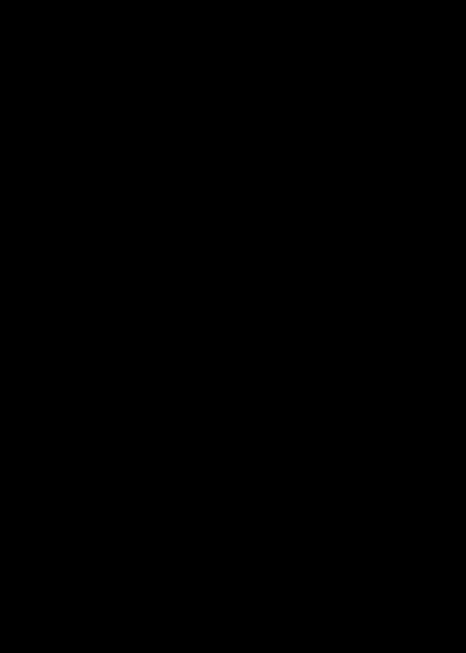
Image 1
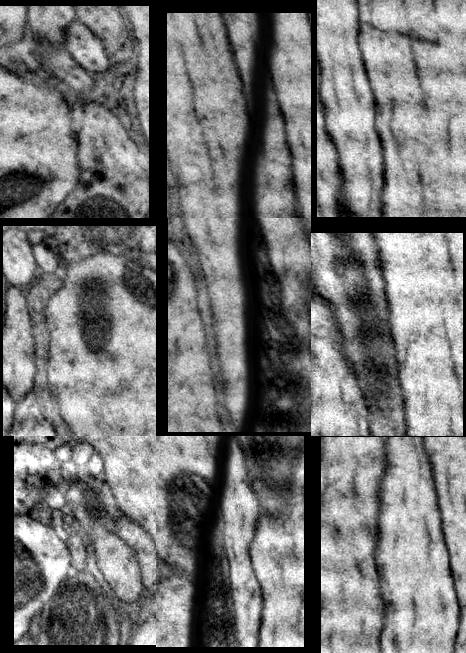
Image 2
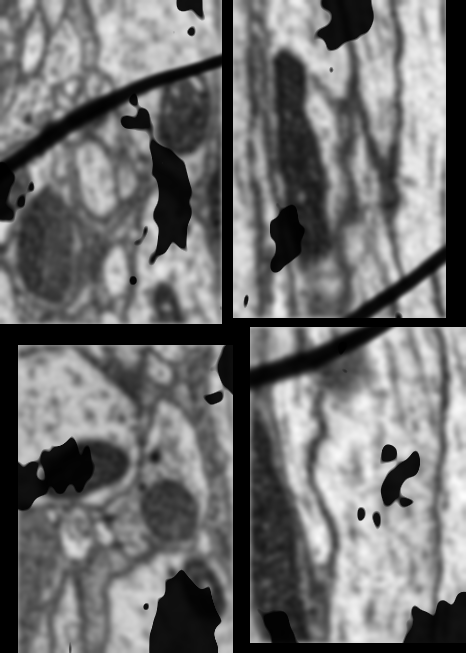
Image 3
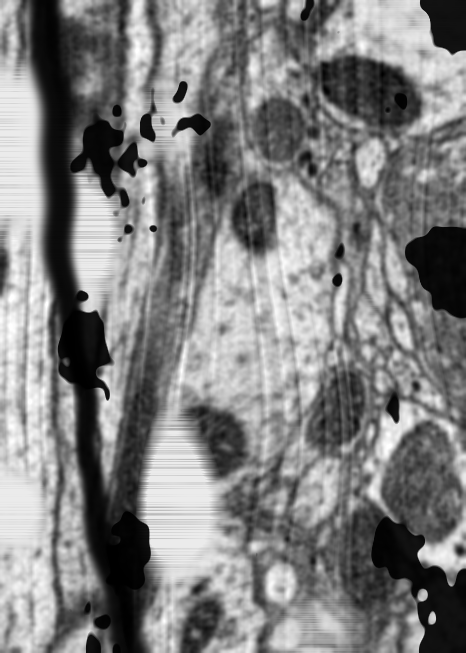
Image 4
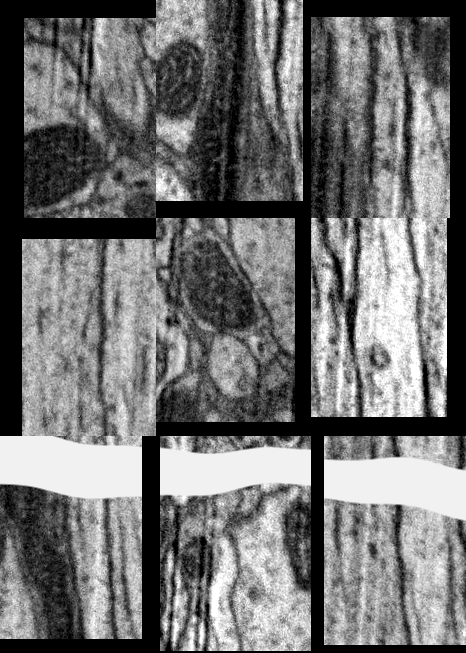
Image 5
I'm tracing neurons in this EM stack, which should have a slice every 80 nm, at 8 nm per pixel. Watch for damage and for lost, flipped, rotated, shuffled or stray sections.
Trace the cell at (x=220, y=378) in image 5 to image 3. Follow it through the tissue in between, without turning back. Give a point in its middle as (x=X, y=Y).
(x=96, y=178)

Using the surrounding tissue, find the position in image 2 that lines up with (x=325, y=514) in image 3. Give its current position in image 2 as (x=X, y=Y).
(x=250, y=573)

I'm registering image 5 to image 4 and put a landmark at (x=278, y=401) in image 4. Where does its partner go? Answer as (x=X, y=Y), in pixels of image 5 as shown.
(x=283, y=279)

